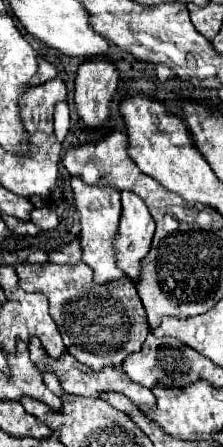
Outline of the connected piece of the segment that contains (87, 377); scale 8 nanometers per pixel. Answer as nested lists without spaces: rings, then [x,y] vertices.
[[[31,337],[31,339],[29,339],[29,353],[31,353],[31,361],[37,365],[37,369],[41,369],[43,373],[55,373],[57,379],[59,379],[59,383],[61,383],[61,387],[63,387],[67,393],[83,395],[83,397],[99,397],[101,393],[111,393],[111,391],[115,391],[115,393],[127,395],[137,407],[139,407],[139,405],[149,405],[149,407],[155,405],[155,395],[153,395],[149,389],[145,389],[145,387],[133,383],[129,377],[125,377],[125,373],[123,373],[121,369],[111,369],[111,367],[107,367],[107,369],[103,369],[103,371],[97,373],[97,371],[87,369],[87,367],[81,365],[79,361],[75,361],[75,357],[71,357],[69,353],[65,353],[65,355],[59,357],[59,359],[51,359],[51,357],[45,353],[45,349],[41,347],[41,341],[39,341],[37,337]]]

